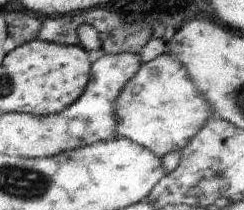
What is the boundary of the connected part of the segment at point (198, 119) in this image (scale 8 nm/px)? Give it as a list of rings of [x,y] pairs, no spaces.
[[[163,53],[151,61],[141,64],[137,75],[127,81],[127,85],[115,101],[115,123],[117,123],[115,131],[119,138],[137,142],[160,158],[167,153],[183,149],[213,116],[216,114],[211,103],[197,89],[197,85],[193,83],[193,79],[185,71],[185,67],[179,61],[175,61],[169,53]]]

